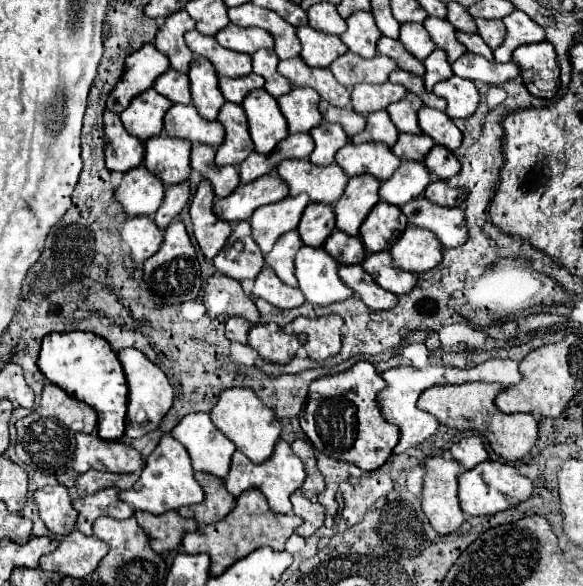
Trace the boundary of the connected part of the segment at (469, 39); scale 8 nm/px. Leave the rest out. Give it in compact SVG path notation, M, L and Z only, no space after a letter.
M456 32L456 40L458 40L460 44L464 44L464 46L466 46L466 50L476 52L476 54L484 56L486 60L492 60L492 58L494 58L492 50L484 44L484 40L482 40L478 34L464 34L464 32Z

